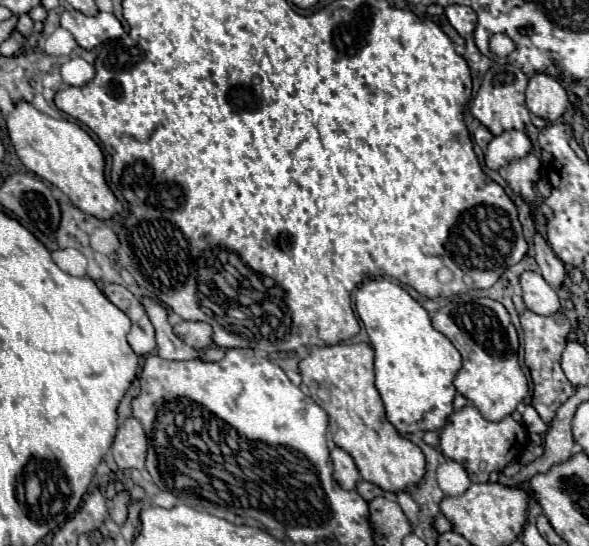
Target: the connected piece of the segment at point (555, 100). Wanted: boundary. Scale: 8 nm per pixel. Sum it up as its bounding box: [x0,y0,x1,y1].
[526,72,568,122]

